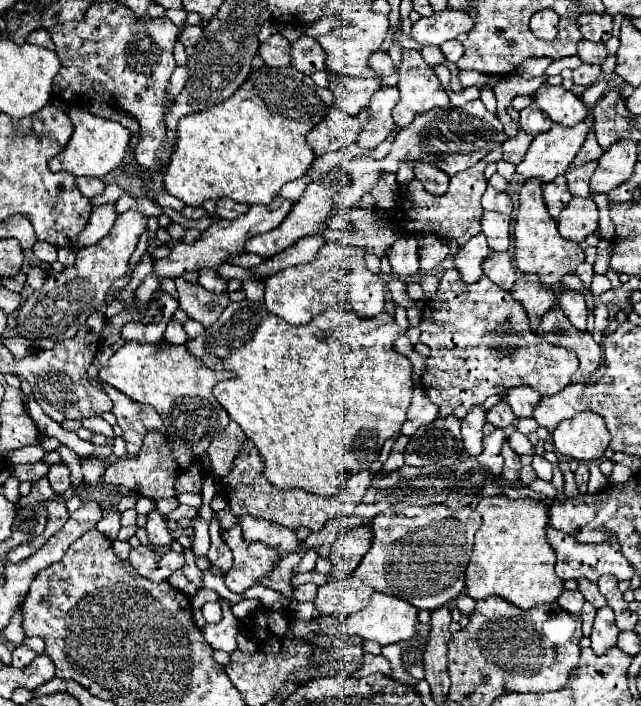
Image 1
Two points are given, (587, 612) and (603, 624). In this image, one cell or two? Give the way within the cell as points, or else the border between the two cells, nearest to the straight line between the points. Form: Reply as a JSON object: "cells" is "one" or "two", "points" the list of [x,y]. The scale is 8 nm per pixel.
{"cells":"two","points":[[590,638],[593,622],[597,615],[597,610]]}

